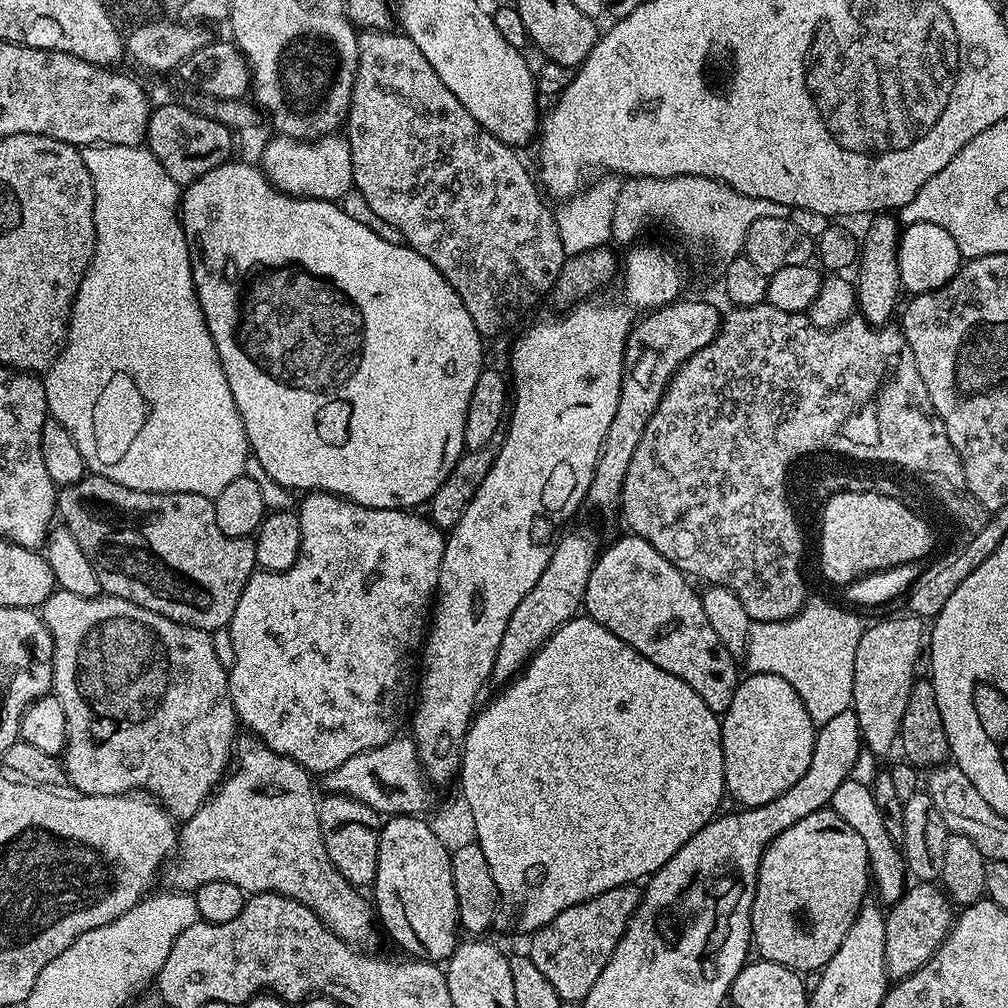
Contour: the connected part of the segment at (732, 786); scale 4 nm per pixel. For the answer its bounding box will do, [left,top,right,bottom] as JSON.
[720,673,817,808]

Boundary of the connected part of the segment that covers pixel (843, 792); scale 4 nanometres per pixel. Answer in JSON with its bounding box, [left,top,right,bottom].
[831,779,908,905]

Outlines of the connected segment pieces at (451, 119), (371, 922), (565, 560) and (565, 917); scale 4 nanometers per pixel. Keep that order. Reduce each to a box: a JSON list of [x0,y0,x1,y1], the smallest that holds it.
[[346,30,566,337],[167,734,378,950],[492,532,597,682],[530,884,641,1002]]

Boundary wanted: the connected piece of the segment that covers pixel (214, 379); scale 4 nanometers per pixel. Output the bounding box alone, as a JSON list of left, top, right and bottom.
[43,144,250,498]

